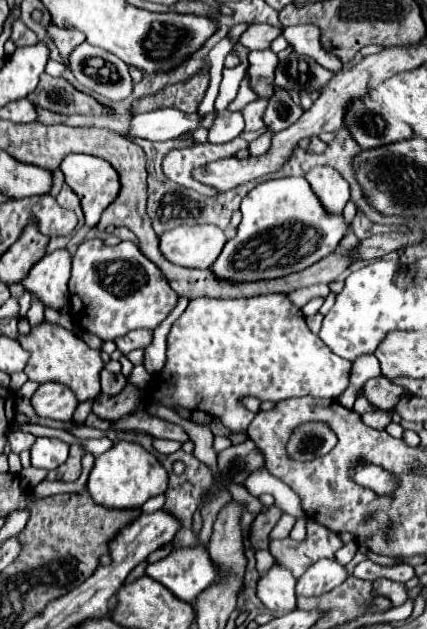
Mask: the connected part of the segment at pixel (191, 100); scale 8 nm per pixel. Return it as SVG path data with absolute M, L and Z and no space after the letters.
M206 62L202 66L202 70L196 72L194 76L190 76L186 82L168 84L156 94L142 96L142 98L134 100L132 108L130 108L132 114L150 112L150 110L158 110L158 108L176 108L176 110L188 112L188 114L196 112L198 102L204 98L208 82L210 82L208 68L210 68L210 64Z

